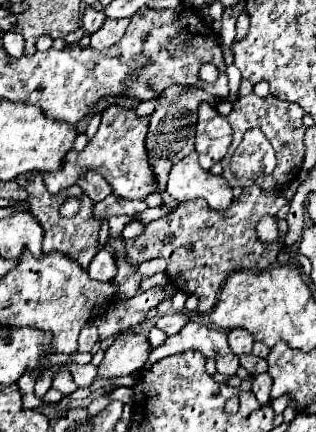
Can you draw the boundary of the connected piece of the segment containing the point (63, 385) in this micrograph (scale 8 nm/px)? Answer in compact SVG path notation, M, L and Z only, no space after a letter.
M59 370L57 376L53 378L53 388L57 388L63 396L69 396L69 394L73 394L77 390L77 384L73 382L73 378L69 376L67 370Z

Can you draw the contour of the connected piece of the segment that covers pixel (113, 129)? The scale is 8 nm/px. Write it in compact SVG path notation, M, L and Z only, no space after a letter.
M109 106L103 112L99 132L95 138L91 138L89 146L83 152L77 152L77 162L83 172L93 170L101 174L109 186L113 188L113 194L127 200L139 200L147 194L155 192L157 182L153 178L153 170L149 164L149 156L145 150L145 134L147 134L147 118L137 118L133 110L125 110L119 106Z

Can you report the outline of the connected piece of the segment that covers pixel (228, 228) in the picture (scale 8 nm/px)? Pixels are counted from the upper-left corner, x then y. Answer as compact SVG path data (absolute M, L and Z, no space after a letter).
M249 186L243 190L243 196L233 202L231 208L215 212L207 206L205 200L191 200L179 204L171 214L149 222L145 232L133 240L125 240L127 260L131 264L141 264L147 258L165 258L167 276L171 278L177 290L199 296L199 312L207 314L213 310L217 292L231 272L237 270L265 270L277 260L277 254L283 250L283 240L288 230L284 219L278 219L279 242L263 244L257 238L255 226L261 216L277 214L281 206L289 200L279 192L263 192L259 186Z

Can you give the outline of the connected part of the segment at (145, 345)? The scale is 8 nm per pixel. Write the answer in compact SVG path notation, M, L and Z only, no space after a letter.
M123 332L105 352L105 358L99 366L99 378L111 376L129 376L139 372L151 352L151 344L141 332Z

